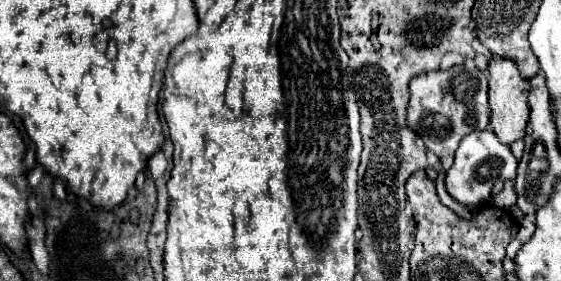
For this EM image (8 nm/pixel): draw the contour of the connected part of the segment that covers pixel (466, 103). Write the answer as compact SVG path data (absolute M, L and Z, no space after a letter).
M459 65L447 71L431 71L413 77L409 89L411 101L407 109L407 123L423 139L425 147L441 159L443 171L447 171L453 165L453 155L459 141L473 131L483 131L489 127L487 77L475 67L467 69Z

